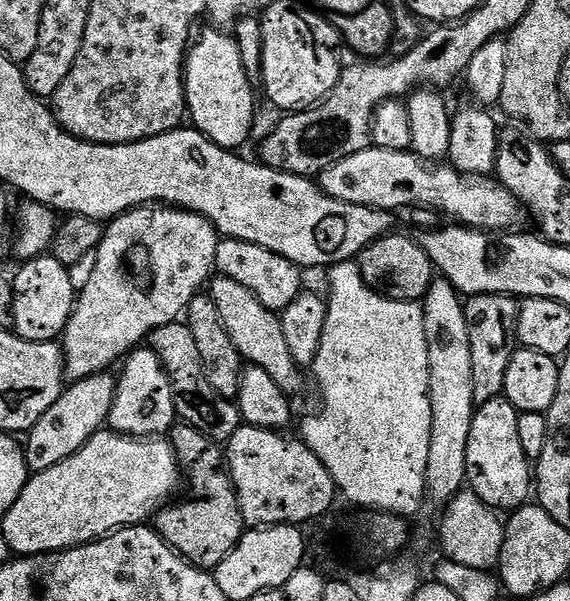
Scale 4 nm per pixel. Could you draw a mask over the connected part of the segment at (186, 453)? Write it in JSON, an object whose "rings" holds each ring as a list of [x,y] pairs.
{"rings":[[[186,424],[172,426],[169,441],[179,461],[187,495],[180,502],[172,501],[158,511],[153,518],[153,529],[185,561],[211,572],[229,556],[229,552],[233,552],[245,532],[235,485],[227,471],[225,450],[214,438]]]}

